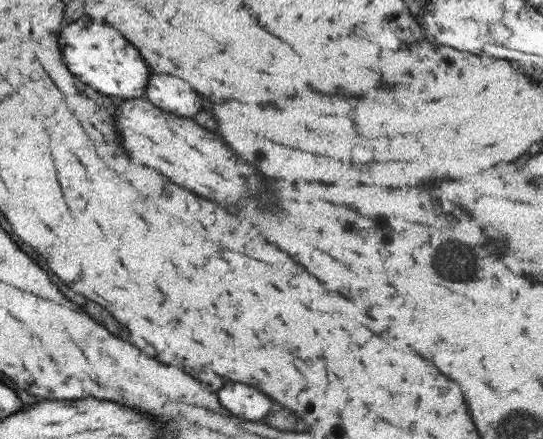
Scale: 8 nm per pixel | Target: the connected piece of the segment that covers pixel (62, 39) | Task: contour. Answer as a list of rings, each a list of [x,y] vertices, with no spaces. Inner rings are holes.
[[[83,16],[61,28],[57,36],[57,46],[69,72],[93,90],[119,98],[143,96],[143,88],[147,84],[147,66],[137,54],[137,50],[127,40],[117,36],[113,28]]]

